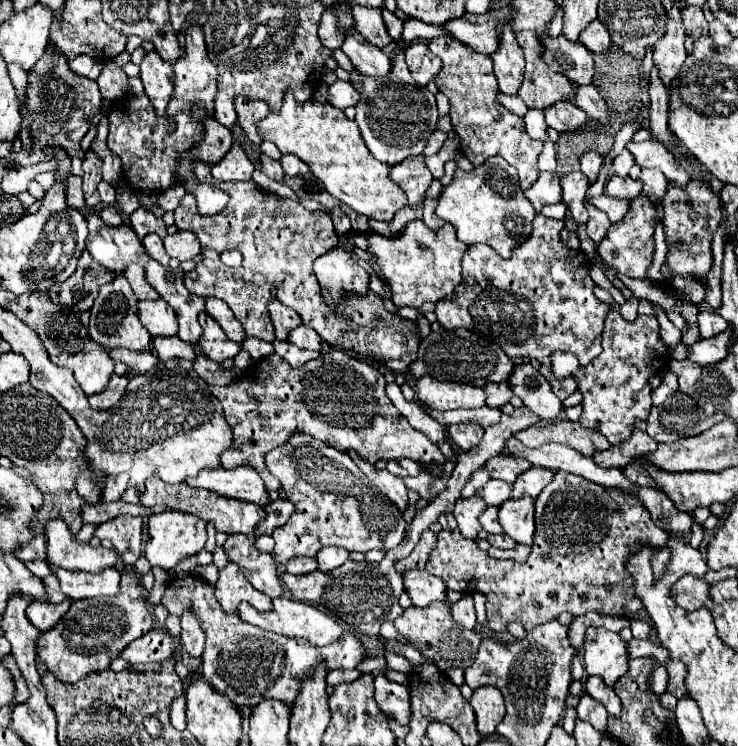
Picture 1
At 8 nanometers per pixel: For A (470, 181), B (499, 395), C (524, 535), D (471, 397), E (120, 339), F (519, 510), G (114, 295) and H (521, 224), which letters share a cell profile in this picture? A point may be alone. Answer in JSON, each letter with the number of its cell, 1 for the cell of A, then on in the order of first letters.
{"A":1,"B":2,"C":3,"D":4,"E":5,"F":3,"G":5,"H":1}

